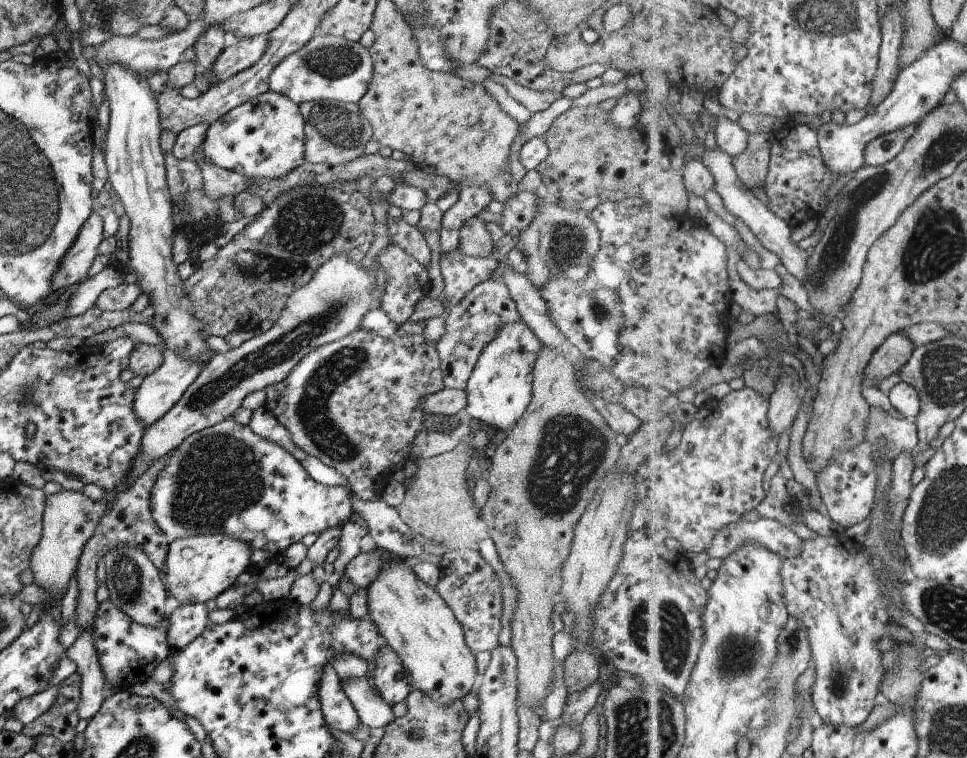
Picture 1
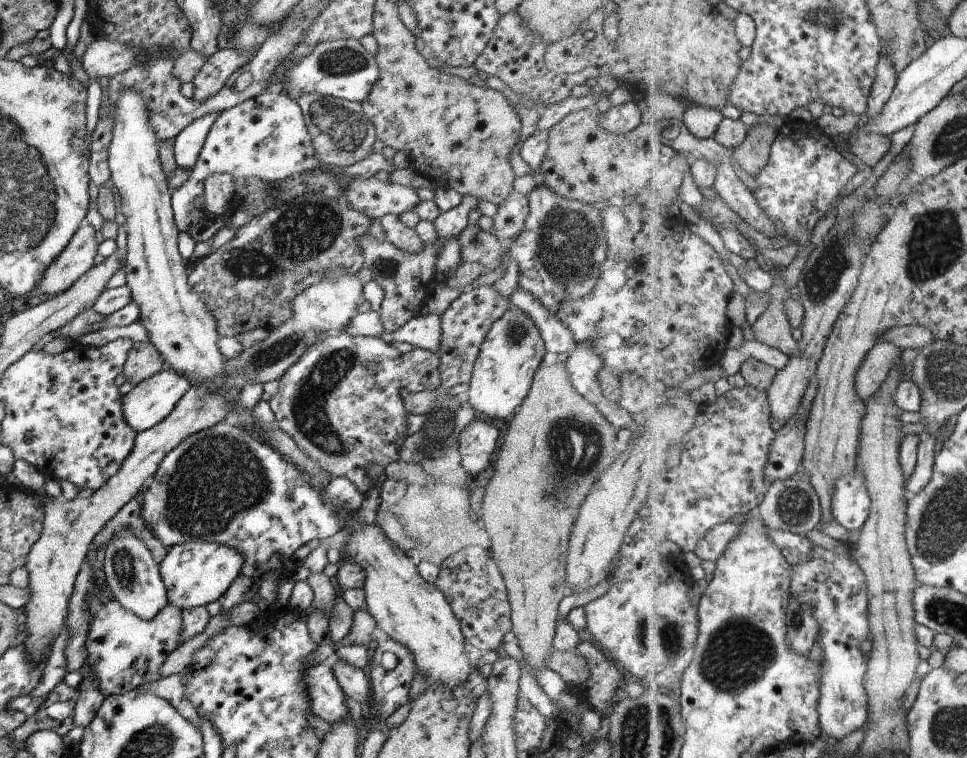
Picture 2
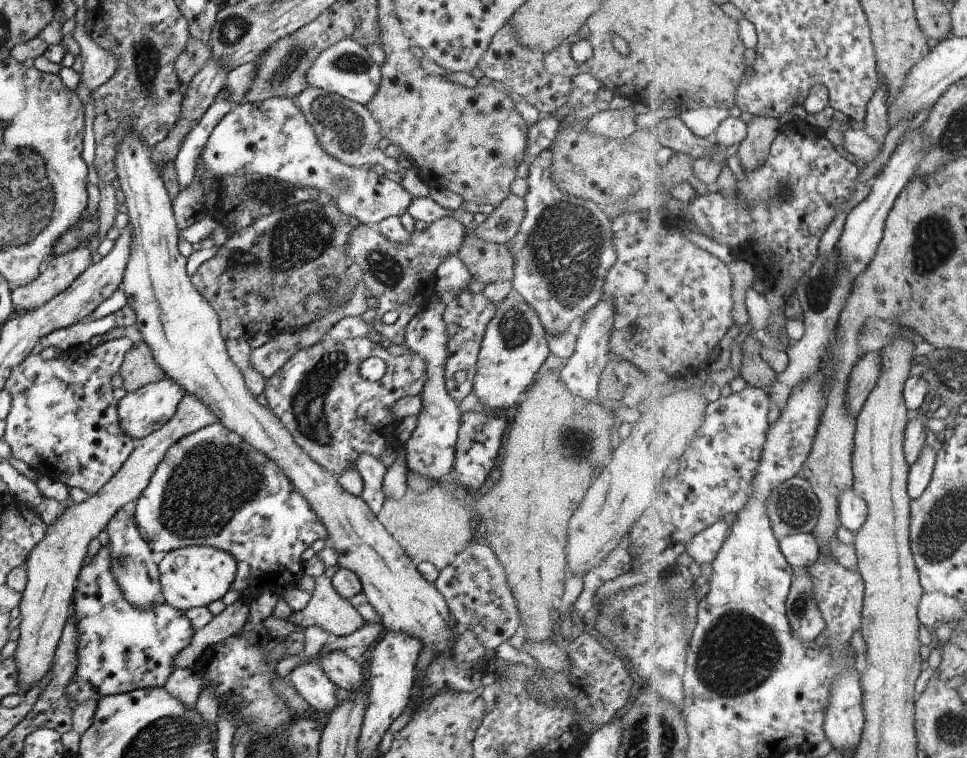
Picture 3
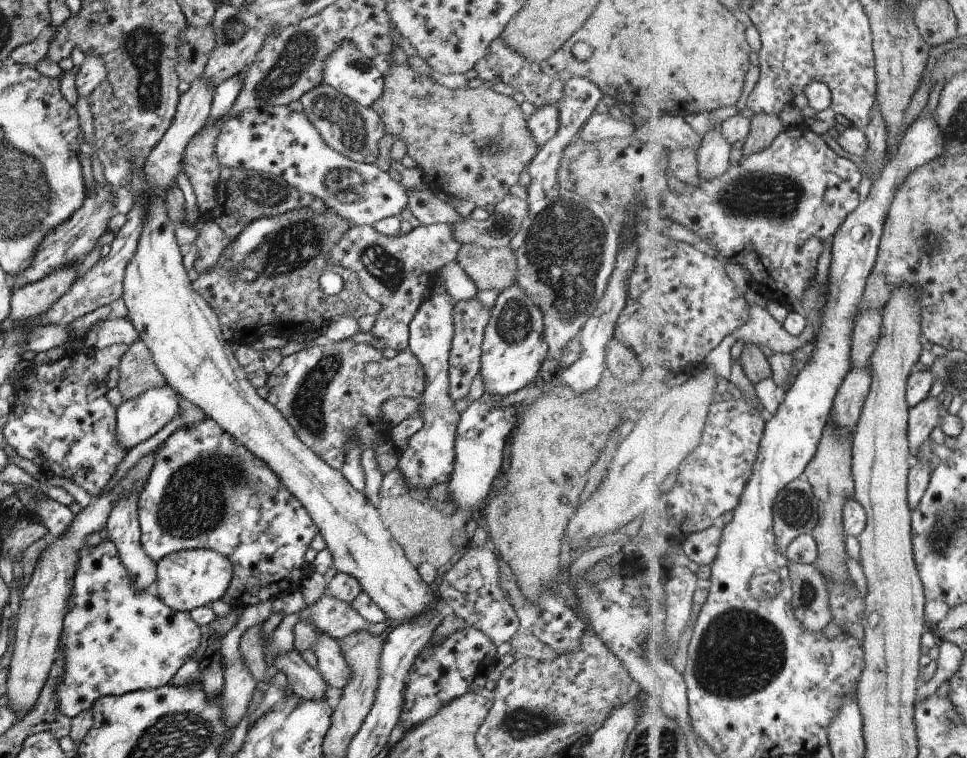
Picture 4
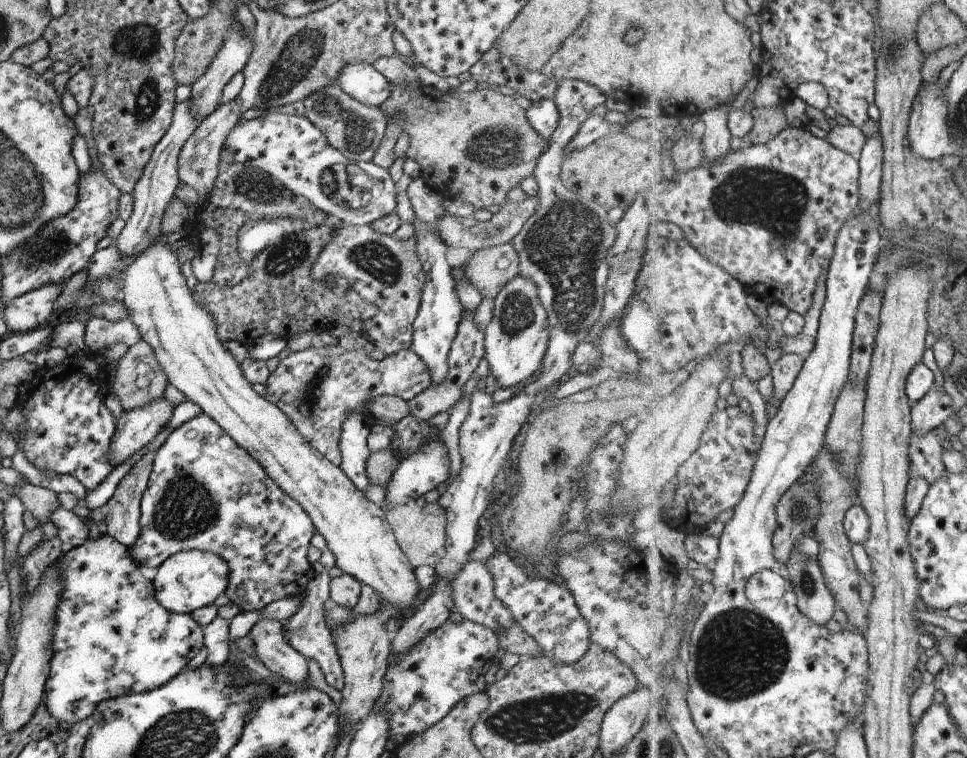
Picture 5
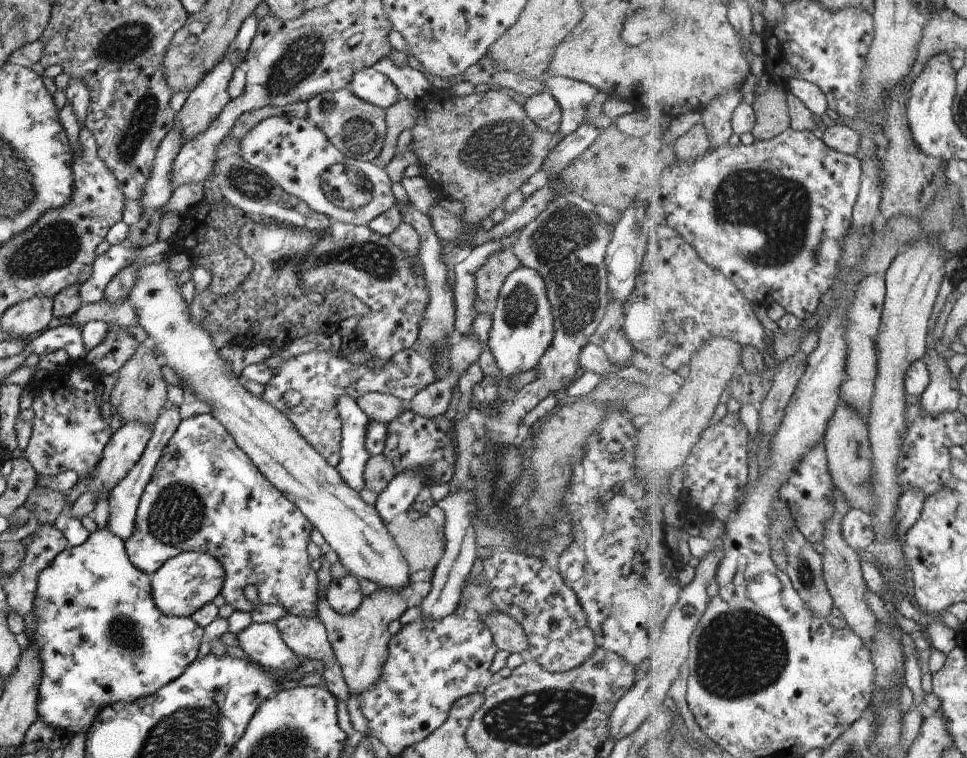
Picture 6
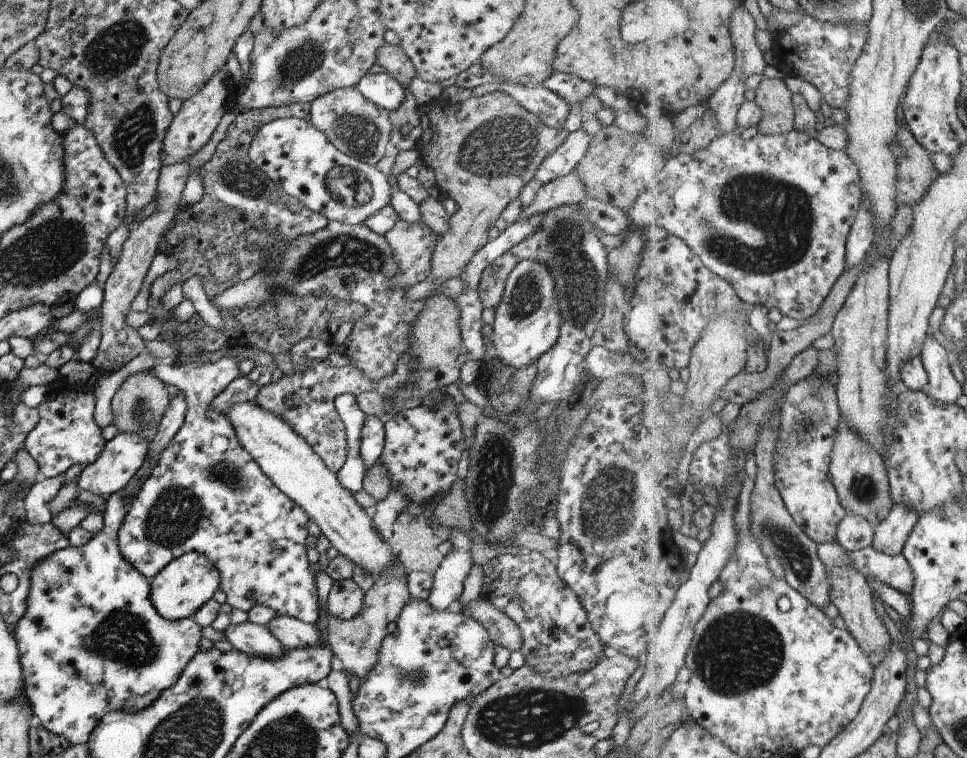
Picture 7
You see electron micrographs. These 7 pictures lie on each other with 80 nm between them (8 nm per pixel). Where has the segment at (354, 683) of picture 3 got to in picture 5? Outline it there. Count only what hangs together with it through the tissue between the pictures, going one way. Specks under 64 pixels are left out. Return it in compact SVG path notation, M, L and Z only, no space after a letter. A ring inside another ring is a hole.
M327 568L318 574L314 574L306 584L305 594L303 594L303 600L297 612L281 620L281 624L286 633L287 644L293 650L302 654L306 660L315 660L321 670L321 674L324 676L325 682L335 690L340 691L344 685L344 676L330 630L326 627L324 618L325 604L329 601L328 584L330 580Z

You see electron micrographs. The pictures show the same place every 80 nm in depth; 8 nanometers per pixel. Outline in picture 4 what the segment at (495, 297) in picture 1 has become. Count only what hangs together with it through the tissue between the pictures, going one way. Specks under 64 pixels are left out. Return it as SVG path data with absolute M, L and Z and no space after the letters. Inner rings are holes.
M471 298L471 300L459 300L455 302L451 316L453 316L453 337L448 353L447 396L454 402L465 398L474 376L478 374L479 356L481 355L480 345L490 316L490 310L485 309L477 298Z

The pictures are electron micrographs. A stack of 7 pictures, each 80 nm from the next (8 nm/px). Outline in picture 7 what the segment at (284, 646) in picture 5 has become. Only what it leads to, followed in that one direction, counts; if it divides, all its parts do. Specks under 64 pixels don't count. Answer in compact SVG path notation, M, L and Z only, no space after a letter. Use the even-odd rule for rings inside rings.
M245 620L241 624L229 623L223 632L225 640L232 648L248 655L257 655L276 659L285 649L280 642L266 629L266 626L256 625Z

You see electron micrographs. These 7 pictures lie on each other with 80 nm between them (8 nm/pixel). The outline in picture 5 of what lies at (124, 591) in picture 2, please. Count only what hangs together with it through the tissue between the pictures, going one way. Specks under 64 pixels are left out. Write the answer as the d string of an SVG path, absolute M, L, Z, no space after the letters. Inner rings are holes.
M156 451L144 452L122 476L103 505L106 533L127 550L139 532L139 499L145 490Z

